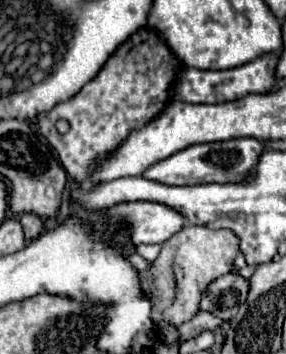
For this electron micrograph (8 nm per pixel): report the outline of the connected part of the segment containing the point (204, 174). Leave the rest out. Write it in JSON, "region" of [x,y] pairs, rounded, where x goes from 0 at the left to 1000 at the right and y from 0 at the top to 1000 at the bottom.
{"region":[[[815,390],[787,401],[689,407],[675,418],[647,418],[647,429],[619,429],[619,441],[591,441],[591,452],[563,452],[563,463],[535,463],[535,475],[514,475],[493,497],[584,525],[668,525],[717,514],[843,514],[885,486],[899,463],[899,441],[913,429],[920,429],[920,407],[892,390]]]}

